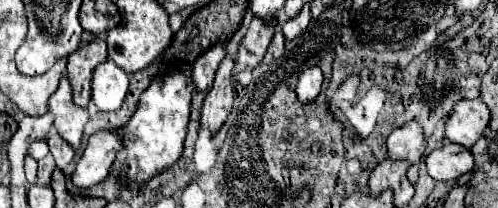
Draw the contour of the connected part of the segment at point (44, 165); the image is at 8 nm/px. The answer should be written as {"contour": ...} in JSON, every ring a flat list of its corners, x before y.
{"contour":[[47,154,43,160,39,160,39,184,49,184,53,170,55,162,51,160,51,154]]}

